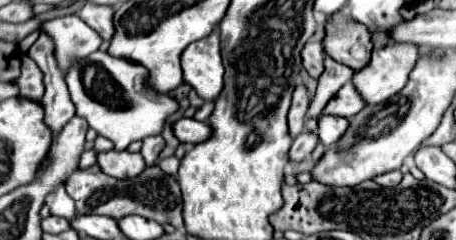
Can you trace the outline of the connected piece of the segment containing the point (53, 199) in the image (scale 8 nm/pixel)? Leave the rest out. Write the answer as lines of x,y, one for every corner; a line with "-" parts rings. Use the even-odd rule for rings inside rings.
60,186
60,190
56,190
56,194
48,194
45,199
45,204
50,206
50,212
52,212
52,214
62,216
62,218
66,218
66,220
70,220
70,218
76,216
74,202
72,202
72,198
66,194
64,186

